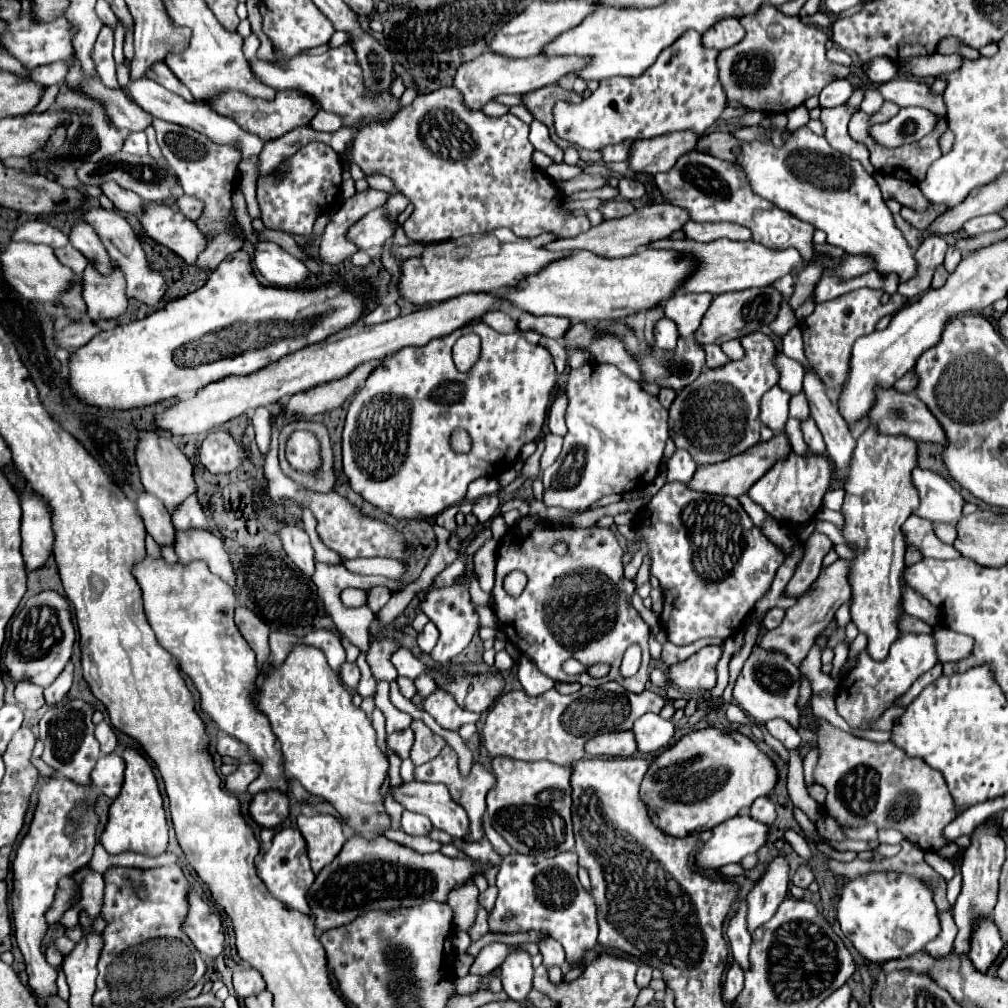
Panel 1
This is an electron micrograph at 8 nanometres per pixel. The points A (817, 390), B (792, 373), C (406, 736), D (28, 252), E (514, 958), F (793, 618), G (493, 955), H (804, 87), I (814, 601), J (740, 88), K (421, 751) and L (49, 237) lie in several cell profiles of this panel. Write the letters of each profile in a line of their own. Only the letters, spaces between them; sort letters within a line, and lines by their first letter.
A
B
C
D
E
F I
G
H J
K
L

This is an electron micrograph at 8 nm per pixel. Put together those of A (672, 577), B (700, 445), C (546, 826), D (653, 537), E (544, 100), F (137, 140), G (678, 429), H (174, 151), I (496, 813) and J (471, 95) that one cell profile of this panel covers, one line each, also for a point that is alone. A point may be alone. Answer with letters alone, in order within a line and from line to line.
A D
B G
C I
E
F
H
J

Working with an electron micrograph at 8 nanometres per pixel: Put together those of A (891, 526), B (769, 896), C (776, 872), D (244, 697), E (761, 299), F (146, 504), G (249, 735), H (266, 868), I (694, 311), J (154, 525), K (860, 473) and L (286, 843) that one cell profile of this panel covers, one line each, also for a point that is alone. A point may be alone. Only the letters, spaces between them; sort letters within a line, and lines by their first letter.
A K
B C
D G
E
F J
H L
I

